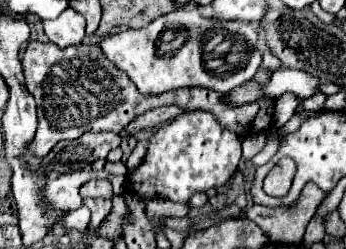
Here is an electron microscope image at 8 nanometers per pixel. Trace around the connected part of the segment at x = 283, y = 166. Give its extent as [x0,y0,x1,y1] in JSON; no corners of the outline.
[263,158,295,196]

